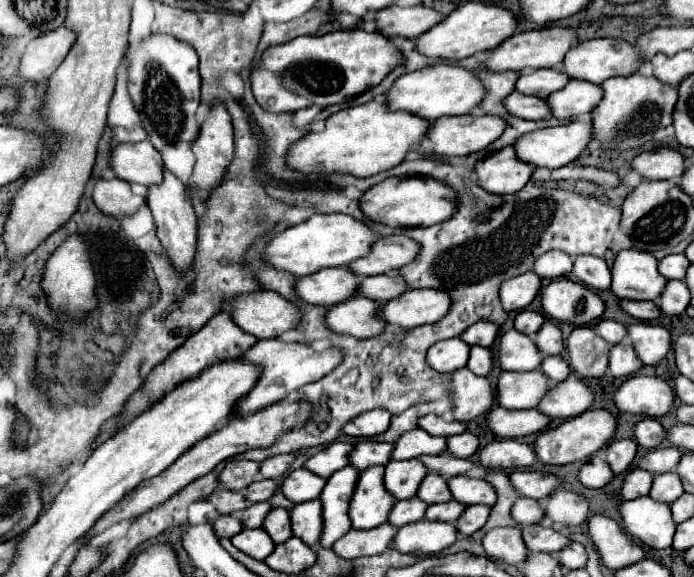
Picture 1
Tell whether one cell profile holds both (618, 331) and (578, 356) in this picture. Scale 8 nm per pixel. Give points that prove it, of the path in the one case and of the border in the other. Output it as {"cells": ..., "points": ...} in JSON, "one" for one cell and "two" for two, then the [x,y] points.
{"cells":"two","points":[[592,325],[592,328],[603,339],[606,339],[607,343],[610,343],[612,346]]}

